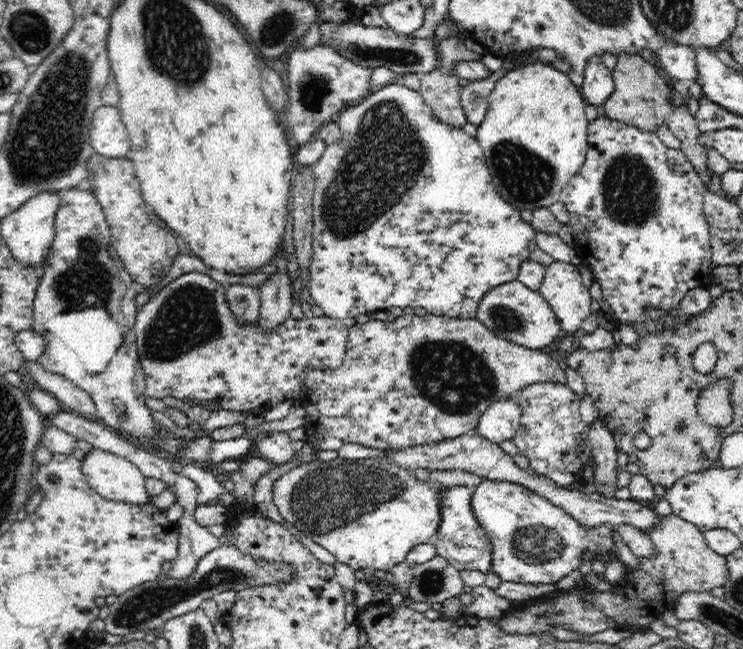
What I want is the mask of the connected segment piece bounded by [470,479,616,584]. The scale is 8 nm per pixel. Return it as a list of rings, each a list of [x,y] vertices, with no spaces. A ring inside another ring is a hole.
[[[485,479],[474,489],[471,497],[470,507],[472,507],[472,512],[474,513],[476,520],[480,523],[480,526],[484,529],[484,531],[486,531],[489,541],[491,542],[492,558],[490,558],[490,564],[491,564],[490,571],[498,575],[501,582],[516,581],[522,584],[528,584],[528,583],[550,584],[550,582],[554,582],[556,584],[561,578],[564,578],[564,576],[570,574],[572,570],[574,570],[574,568],[578,568],[578,566],[580,566],[580,562],[582,558],[584,558],[584,553],[586,552],[586,550],[592,553],[598,552],[598,550],[600,552],[602,552],[602,550],[605,551],[607,550],[609,553],[608,557],[610,556],[616,557],[614,554],[611,553],[612,549],[611,528],[614,528],[614,526],[602,525],[599,527],[594,527],[589,531],[586,531],[586,529],[584,529],[584,527],[582,527],[582,525],[580,525],[580,523],[578,523],[578,521],[576,521],[576,519],[574,519],[573,516],[570,516],[568,513],[566,513],[566,511],[562,510],[559,506],[556,506],[554,503],[550,502],[550,500],[544,498],[544,496],[541,496],[539,493],[533,492],[533,490],[526,488],[521,484],[506,480]]]

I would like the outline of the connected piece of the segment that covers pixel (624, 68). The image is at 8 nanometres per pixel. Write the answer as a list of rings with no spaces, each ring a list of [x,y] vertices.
[[[620,55],[613,71],[615,82],[614,92],[603,104],[604,114],[611,119],[616,119],[643,131],[656,133],[666,126],[674,136],[677,136],[682,144],[683,153],[697,169],[700,178],[707,184],[708,190],[726,197],[726,193],[720,187],[721,177],[712,177],[708,173],[706,160],[708,160],[708,148],[698,143],[700,134],[696,121],[689,119],[684,106],[678,103],[676,93],[672,90],[671,80],[665,77],[640,55]]]

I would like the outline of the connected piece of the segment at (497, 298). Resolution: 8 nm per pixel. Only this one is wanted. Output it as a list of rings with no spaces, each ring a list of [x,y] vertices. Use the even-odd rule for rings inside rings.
[[[518,280],[502,284],[482,297],[478,302],[475,319],[499,337],[535,350],[552,344],[560,332],[560,323],[544,297],[538,290],[527,288]]]

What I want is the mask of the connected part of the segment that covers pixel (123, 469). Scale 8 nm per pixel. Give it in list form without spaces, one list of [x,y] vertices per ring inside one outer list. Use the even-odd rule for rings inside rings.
[[[93,449],[81,465],[88,484],[102,498],[138,506],[151,503],[145,476],[127,458]]]

